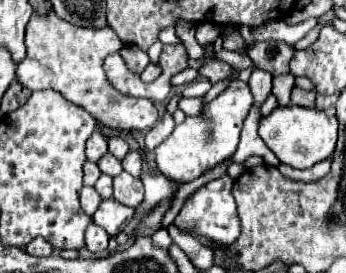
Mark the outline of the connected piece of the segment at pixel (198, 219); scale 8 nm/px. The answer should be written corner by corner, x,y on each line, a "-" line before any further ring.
228,175
210,181
202,189
198,189
180,209
178,217
174,219
174,225
184,233
196,233
204,239
208,239
214,245
232,245
236,237
240,235
240,221
236,213
236,203
232,197
232,179

